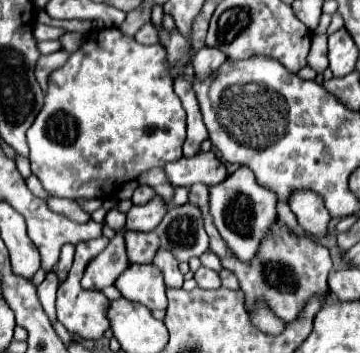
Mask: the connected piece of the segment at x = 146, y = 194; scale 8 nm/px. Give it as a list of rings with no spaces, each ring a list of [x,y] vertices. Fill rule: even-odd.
[[[139,185],[139,187],[135,189],[131,201],[133,201],[135,205],[143,205],[143,203],[147,203],[147,201],[153,199],[153,197],[155,197],[155,191],[153,191],[149,185]]]

